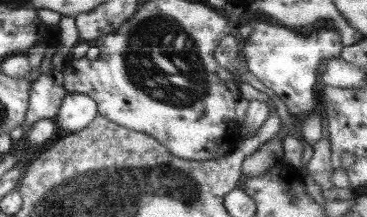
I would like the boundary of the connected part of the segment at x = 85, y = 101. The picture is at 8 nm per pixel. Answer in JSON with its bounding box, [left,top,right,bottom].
[53,93,97,133]

